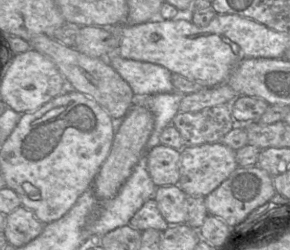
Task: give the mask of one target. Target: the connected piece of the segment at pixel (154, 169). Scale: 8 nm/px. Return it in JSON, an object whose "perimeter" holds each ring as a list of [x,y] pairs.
{"perimeter":[[[162,144],[147,153],[147,169],[157,187],[178,183],[180,159],[180,150]]]}

